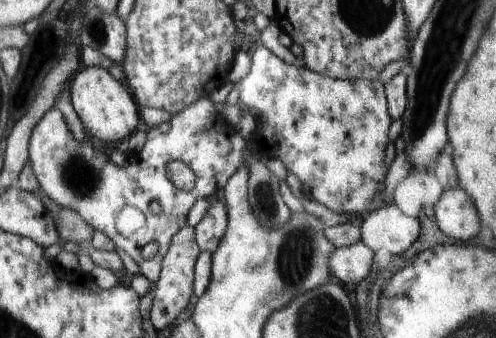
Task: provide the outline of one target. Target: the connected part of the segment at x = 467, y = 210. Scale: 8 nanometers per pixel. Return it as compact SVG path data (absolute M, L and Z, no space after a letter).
M458 186L442 191L434 206L437 225L448 238L466 242L480 230L480 220L472 198Z

